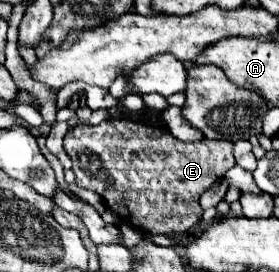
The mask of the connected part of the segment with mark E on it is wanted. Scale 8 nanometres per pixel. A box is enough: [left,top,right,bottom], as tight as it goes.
[65,117,235,235]

